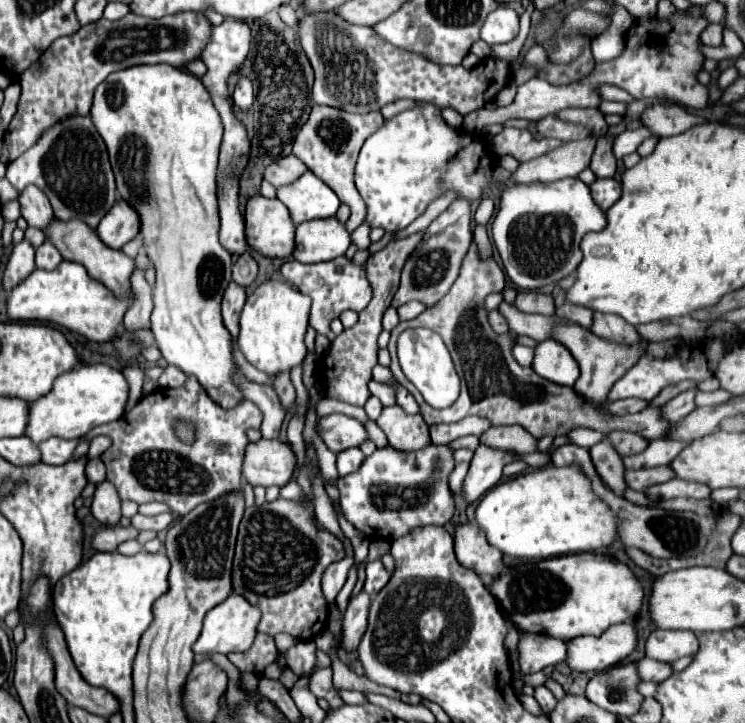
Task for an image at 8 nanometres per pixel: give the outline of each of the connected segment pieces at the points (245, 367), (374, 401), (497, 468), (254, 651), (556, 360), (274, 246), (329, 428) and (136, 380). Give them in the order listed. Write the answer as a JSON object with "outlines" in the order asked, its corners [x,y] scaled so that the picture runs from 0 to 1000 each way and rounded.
{"outlines":[[[[314,476],[314,498],[317,498],[317,506],[322,509],[322,515],[325,515],[333,526],[338,526],[338,528],[344,528],[344,531],[360,531],[360,534],[365,534],[365,531],[368,531],[368,526],[365,526],[365,523],[357,523],[357,520],[354,520],[354,515],[349,515],[349,512],[338,509],[338,506],[328,498],[328,492],[325,492],[325,487],[319,484],[319,479],[317,479],[317,476]]],[[[497,548],[494,556],[491,556],[491,562],[489,562],[489,567],[491,567],[491,573],[494,573],[497,581],[507,581],[510,578],[510,570],[513,570],[513,559],[510,559],[507,550]]],[[[642,617],[631,639],[628,658],[623,664],[620,689],[634,697],[647,689],[658,675],[663,675],[674,661],[674,647],[687,639],[687,628],[679,622],[663,622],[655,617]]],[[[344,877],[341,882],[341,891],[336,899],[325,902],[325,905],[309,905],[306,913],[319,921],[322,929],[344,929],[349,932],[362,916],[368,916],[370,910],[370,893],[368,893],[368,885],[354,880],[354,877]]],[[[730,470],[719,476],[714,509],[722,520],[752,534],[770,534],[776,526],[776,501],[746,470]]],[[[349,268],[330,282],[330,335],[352,354],[360,357],[389,357],[397,335],[397,307],[376,277],[360,277]]],[[[443,573],[430,578],[427,584],[430,584],[430,603],[448,628],[459,625],[462,620],[486,617],[491,609],[497,609],[489,586],[483,586],[470,575]]],[[[169,506],[164,512],[164,517],[174,531],[174,550],[172,550],[172,564],[169,564],[169,567],[174,567],[191,550],[188,539],[191,539],[191,526],[193,526],[193,512],[188,506]]]]}

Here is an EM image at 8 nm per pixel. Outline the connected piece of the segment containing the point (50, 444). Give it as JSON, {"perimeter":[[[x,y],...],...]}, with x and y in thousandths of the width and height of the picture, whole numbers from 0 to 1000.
{"perimeter":[[[64,606],[54,611],[54,628],[59,642],[86,642],[94,636],[94,628],[105,617],[102,609],[81,609],[81,606]]]}

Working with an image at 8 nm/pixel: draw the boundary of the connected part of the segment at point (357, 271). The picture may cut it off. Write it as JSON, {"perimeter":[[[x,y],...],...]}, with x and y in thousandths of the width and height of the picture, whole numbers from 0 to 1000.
{"perimeter":[[[456,354],[443,362],[427,362],[427,365],[405,365],[400,360],[387,360],[379,368],[379,385],[389,393],[395,393],[405,407],[419,412],[419,426],[416,426],[416,451],[427,459],[435,462],[444,473],[451,467],[443,459],[443,445],[456,437],[462,429],[475,429],[486,432],[497,415],[499,415],[499,398],[493,387],[490,368],[475,368],[464,354]]]}

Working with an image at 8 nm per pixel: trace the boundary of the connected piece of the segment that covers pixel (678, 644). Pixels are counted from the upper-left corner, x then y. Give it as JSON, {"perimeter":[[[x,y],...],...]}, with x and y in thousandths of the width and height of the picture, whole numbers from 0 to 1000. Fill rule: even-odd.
{"perimeter":[[[883,869],[867,885],[867,907],[894,918],[902,918],[918,907],[932,907],[934,902],[937,902],[937,885],[932,874]]]}

